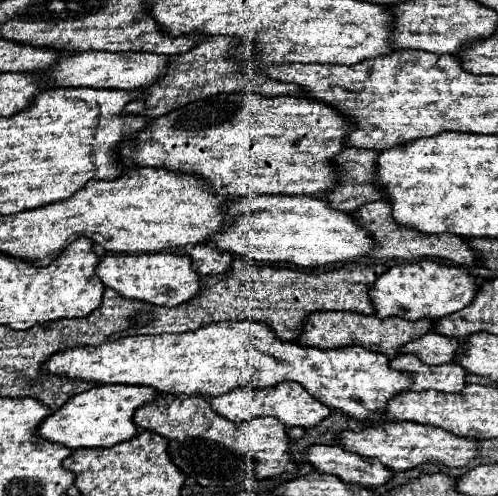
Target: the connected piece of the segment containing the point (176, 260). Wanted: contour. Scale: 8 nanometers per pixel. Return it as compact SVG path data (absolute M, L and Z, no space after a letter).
M146 253L146 255L106 255L98 267L96 275L102 283L122 297L138 299L162 307L176 307L198 295L200 275L192 269L188 255L174 253Z

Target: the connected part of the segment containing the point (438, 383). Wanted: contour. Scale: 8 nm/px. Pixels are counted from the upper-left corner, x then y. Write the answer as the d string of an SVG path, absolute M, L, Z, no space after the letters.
M400 353L390 361L390 367L404 371L412 377L412 391L442 391L442 393L460 393L466 385L466 371L458 363L430 367L422 363L416 355Z

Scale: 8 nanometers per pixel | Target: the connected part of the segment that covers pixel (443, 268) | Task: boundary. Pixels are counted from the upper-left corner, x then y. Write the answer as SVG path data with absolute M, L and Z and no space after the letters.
M420 259L420 261L412 261L404 265L394 265L382 277L378 277L374 287L370 289L370 297L376 307L378 319L402 317L408 321L440 319L440 317L452 315L464 309L466 305L470 305L476 293L478 293L478 283L466 267L444 265L432 259Z

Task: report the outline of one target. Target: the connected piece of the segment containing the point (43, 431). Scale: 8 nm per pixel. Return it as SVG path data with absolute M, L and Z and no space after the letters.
M98 385L90 391L70 397L66 405L62 405L38 427L38 435L70 449L112 447L116 443L132 439L138 433L138 427L132 421L134 411L146 403L152 403L158 395L160 391L142 385Z

